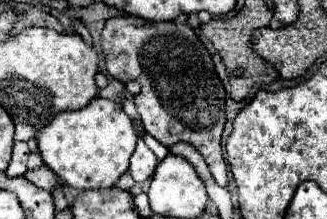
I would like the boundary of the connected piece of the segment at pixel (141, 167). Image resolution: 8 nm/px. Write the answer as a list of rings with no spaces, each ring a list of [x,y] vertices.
[[[138,138],[138,144],[136,144],[136,150],[130,158],[130,165],[128,171],[132,174],[132,178],[136,182],[144,182],[152,176],[154,172],[154,166],[156,166],[156,156],[148,150],[146,142],[142,138]]]

